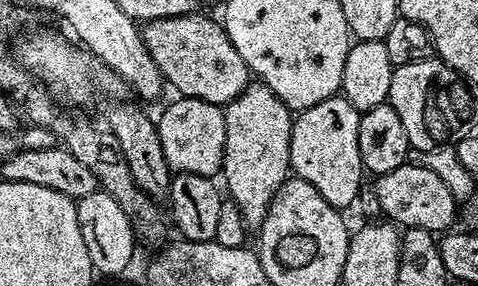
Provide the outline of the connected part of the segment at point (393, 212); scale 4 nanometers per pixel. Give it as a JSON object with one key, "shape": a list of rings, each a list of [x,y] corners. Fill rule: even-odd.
{"shape":[[[405,163],[394,167],[394,171],[381,173],[375,178],[375,204],[385,213],[389,222],[404,229],[429,229],[431,233],[440,235],[451,230],[458,221],[458,201],[452,189],[432,169],[424,165]]]}

